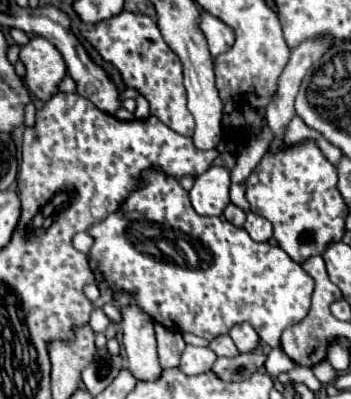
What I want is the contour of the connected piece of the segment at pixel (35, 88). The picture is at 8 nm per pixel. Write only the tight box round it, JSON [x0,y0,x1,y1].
[20,37,66,101]

